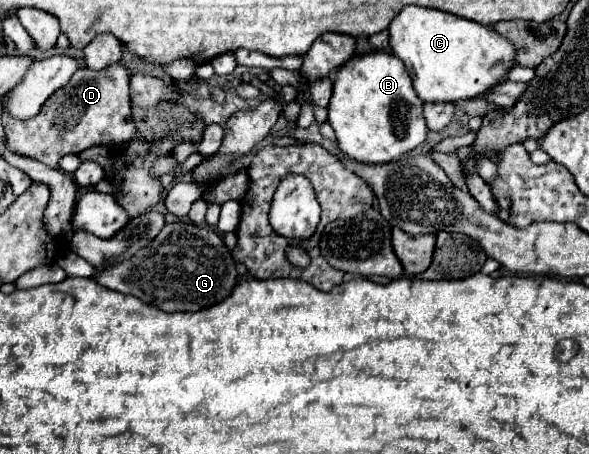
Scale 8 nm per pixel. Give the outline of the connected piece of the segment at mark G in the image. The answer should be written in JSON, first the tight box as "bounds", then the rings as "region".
{"bounds":[96,223,238,313],"region":[[[168,223],[162,233],[132,259],[104,269],[96,281],[108,289],[134,295],[166,313],[200,311],[224,301],[238,285],[238,269],[222,237],[210,227]]]}

